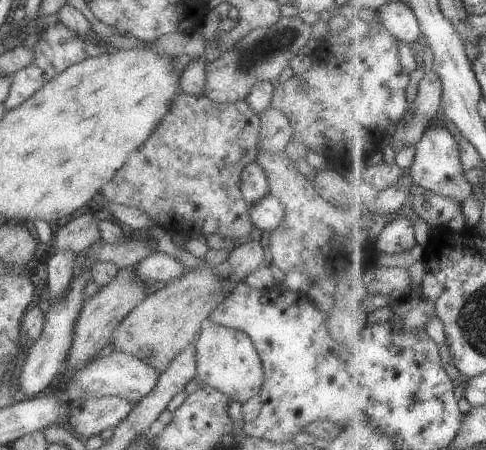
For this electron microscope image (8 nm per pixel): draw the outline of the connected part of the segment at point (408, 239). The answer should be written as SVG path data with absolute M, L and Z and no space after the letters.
M403 214L381 223L377 230L376 249L379 255L407 252L417 246L413 220Z

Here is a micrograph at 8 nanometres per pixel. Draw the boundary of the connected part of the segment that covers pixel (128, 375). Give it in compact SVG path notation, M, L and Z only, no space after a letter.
M112 351L103 358L95 358L79 366L73 378L67 382L64 399L67 401L87 400L87 398L118 397L137 403L155 387L159 374L141 360L128 353Z

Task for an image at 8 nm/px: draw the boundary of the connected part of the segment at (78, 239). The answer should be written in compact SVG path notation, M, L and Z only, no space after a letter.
M81 214L81 216L75 216L66 225L59 227L50 244L55 250L68 249L79 254L100 239L97 222L98 215Z

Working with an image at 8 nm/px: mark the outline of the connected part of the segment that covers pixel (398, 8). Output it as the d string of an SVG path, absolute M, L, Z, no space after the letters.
M391 2L379 9L379 16L384 26L393 35L408 46L414 42L424 42L424 33L417 14L406 2Z

